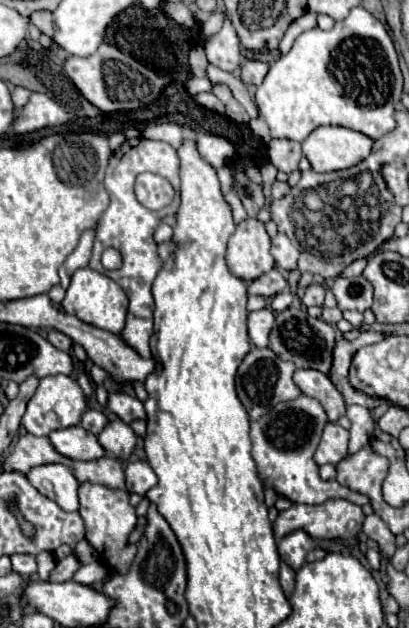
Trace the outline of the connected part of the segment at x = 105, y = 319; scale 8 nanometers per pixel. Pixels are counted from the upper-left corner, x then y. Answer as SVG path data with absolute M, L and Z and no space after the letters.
M84 267L72 275L72 283L66 291L62 307L66 313L76 315L84 323L90 323L94 327L100 327L114 335L120 335L120 331L124 329L126 311L128 311L128 297L122 291L122 287L118 283L114 283L110 277L100 275L98 271L94 271L90 267Z

